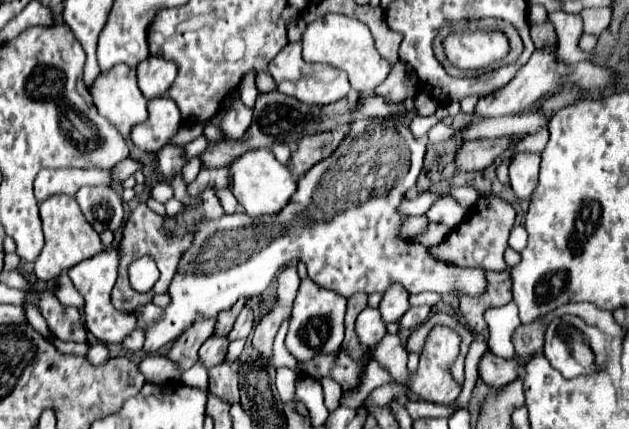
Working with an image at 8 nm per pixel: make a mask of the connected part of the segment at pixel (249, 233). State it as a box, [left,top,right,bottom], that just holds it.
[143,117,487,355]

